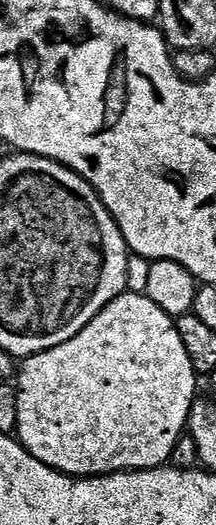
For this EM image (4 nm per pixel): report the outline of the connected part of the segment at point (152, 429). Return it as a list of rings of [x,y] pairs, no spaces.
[[[128,290],[119,296],[81,334],[69,338],[61,346],[53,350],[45,350],[36,356],[26,357],[22,361],[21,367],[17,372],[17,439],[23,445],[23,449],[33,458],[45,462],[58,472],[64,472],[67,476],[107,476],[110,472],[139,472],[142,468],[162,468],[170,461],[173,450],[177,442],[185,435],[187,419],[191,413],[192,406],[195,405],[197,393],[195,393],[195,383],[197,377],[193,370],[193,362],[189,362],[189,354],[185,354],[185,346],[181,342],[181,334],[177,334],[175,320],[161,306],[157,306],[145,294],[139,296],[134,290]]]

